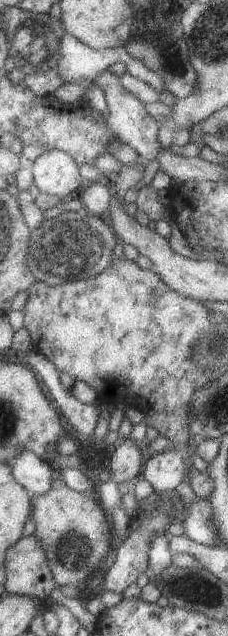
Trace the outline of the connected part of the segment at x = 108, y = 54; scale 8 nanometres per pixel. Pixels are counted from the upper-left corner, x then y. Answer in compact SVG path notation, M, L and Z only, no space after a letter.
M67 31L60 37L59 44L60 58L56 69L63 84L83 79L95 82L115 62L131 64L132 56L124 47L95 50Z

